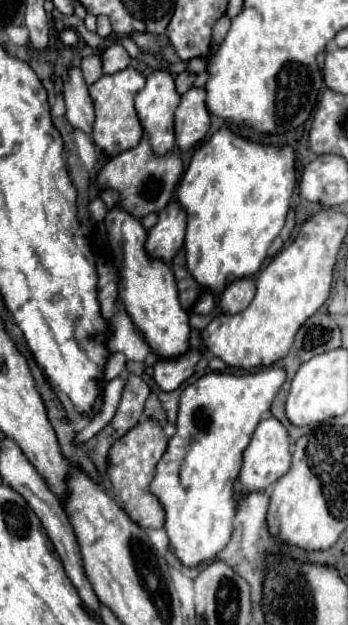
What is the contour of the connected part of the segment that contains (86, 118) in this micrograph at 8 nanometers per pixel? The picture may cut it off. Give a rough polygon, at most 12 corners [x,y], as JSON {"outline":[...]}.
{"outline":[[71,69],[63,85],[67,121],[93,129],[93,105],[83,73]]}

